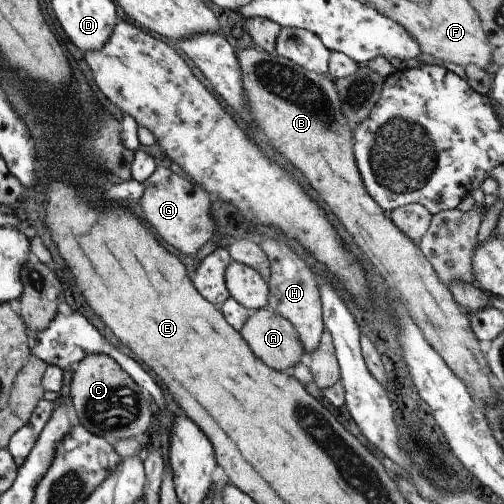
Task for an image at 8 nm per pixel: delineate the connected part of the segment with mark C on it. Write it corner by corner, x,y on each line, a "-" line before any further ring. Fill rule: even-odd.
88,355
74,366
70,384
70,400
79,418
79,424
88,432
107,440
111,445
116,441
129,439
148,430
152,424
152,409
146,402
142,388
118,366
108,355

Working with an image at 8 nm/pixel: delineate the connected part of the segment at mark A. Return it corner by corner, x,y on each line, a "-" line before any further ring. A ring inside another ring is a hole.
270,308
253,311
246,319
240,334
255,355
274,370
290,372
295,365
306,360
305,348
294,325
285,316

